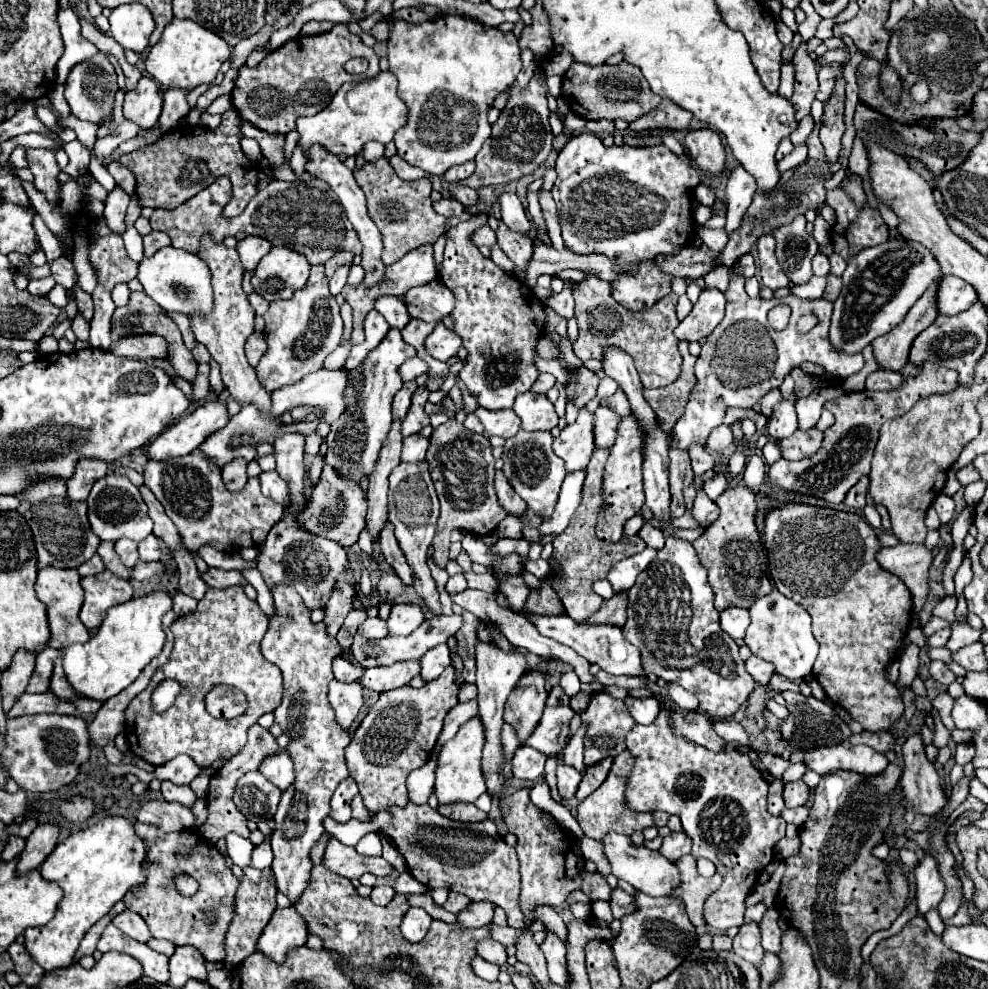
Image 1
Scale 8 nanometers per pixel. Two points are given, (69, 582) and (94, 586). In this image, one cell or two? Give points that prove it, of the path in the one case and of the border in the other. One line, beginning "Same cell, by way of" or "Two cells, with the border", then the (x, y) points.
Two cells, with the border (81, 578), (80, 585), (84, 588), (85, 595), (79, 612), (79, 618), (89, 630)

